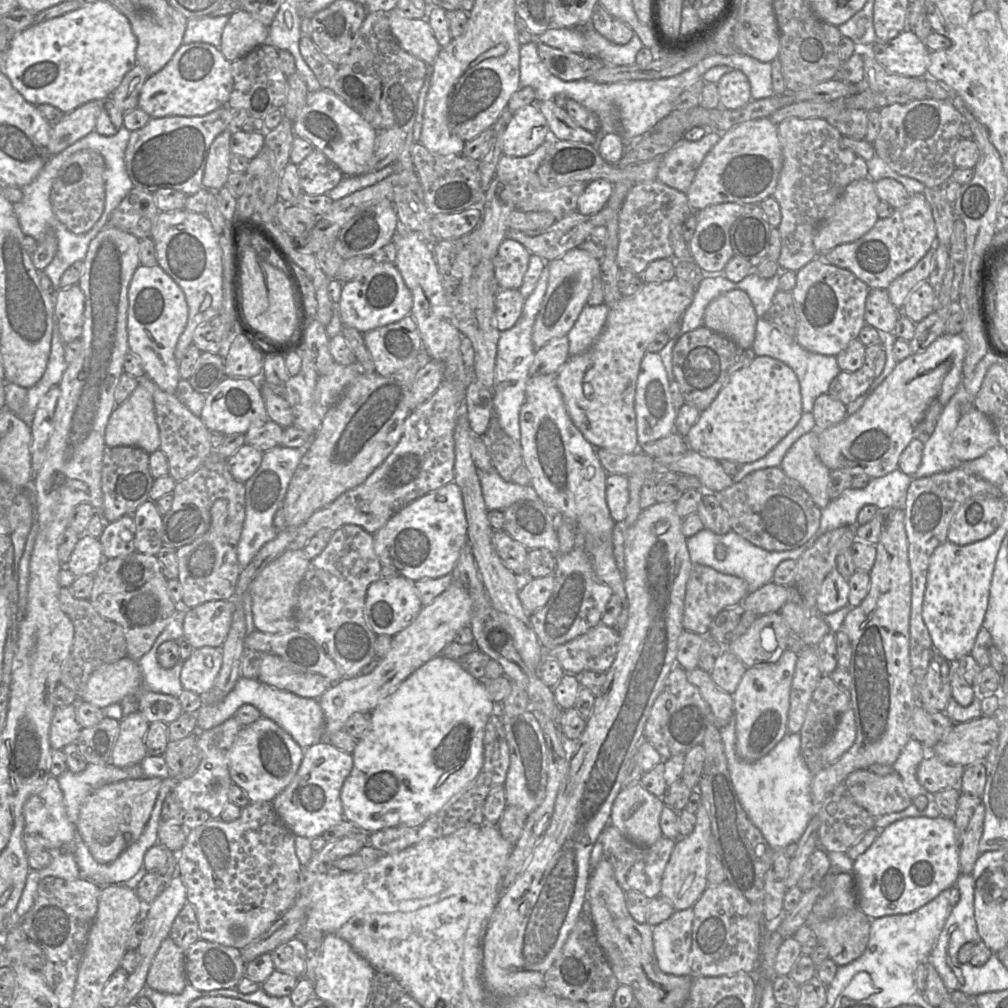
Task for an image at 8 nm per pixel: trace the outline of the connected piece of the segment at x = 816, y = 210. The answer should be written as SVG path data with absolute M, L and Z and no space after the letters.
M788 118L777 124L783 165L772 195L779 203L781 253L777 261L787 271L799 271L817 258L814 235L829 208L853 181L868 178L867 162L853 151L841 148L842 134L822 118Z

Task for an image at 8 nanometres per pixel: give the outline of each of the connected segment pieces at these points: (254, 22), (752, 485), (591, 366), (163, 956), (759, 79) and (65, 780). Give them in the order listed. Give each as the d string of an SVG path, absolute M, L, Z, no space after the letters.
M237 10L229 16L219 49L228 61L233 62L268 42L269 28L250 13Z
M770 467L754 471L740 482L721 492L715 493L720 505L727 511L731 530L751 544L771 552L794 550L804 545L819 529L821 509L811 496L795 480L789 478L780 467Z
M677 278L661 283L644 283L636 293L622 297L609 309L604 328L592 347L582 354L570 356L557 372L557 386L569 417L584 438L596 449L606 449L610 453L622 455L639 450L635 394L641 361L649 344L673 323L681 320L693 300L695 290L695 287Z
M168 936L161 943L149 968L146 985L165 994L180 994L188 983L185 953Z
M742 53L733 55L713 54L700 60L700 64L729 66L742 71L749 80L753 100L768 98L774 95L772 88L771 63L761 62Z
M112 763L105 765L87 764L84 771L72 773L66 769L57 777L63 792L66 813L72 824L77 823L79 811L85 800L98 788L126 779L144 777L140 764L119 768Z

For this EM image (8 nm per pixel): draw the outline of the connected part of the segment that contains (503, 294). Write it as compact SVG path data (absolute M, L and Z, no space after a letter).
M499 289L495 296L496 328L503 332L520 319L525 298L519 289Z

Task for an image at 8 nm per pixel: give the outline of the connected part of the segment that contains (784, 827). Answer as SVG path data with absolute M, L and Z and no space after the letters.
M734 716L720 728L720 736L732 784L751 822L773 849L797 843L817 808L810 793L813 773L801 754L800 734L787 733L772 750L754 762L746 762L737 755Z

